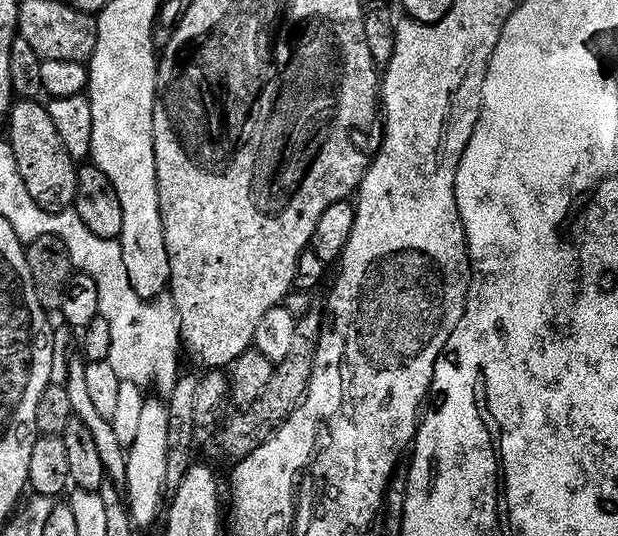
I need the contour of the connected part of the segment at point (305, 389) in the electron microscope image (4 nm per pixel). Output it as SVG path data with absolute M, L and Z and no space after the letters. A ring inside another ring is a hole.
M309 311L305 316L297 319L295 341L291 341L291 349L285 360L274 366L271 381L267 381L267 389L263 389L263 393L254 401L252 407L238 410L233 413L237 415L230 414L224 420L226 421L225 428L217 435L217 451L223 458L233 459L232 461L246 459L251 453L255 453L255 449L259 449L259 445L266 443L301 408L305 394L309 392L322 322L322 312L317 311Z

